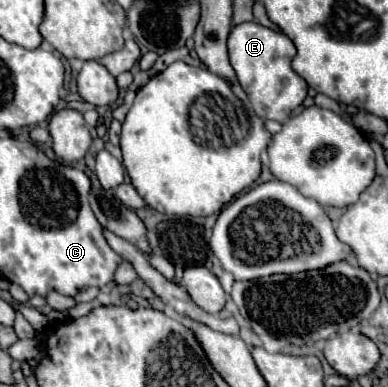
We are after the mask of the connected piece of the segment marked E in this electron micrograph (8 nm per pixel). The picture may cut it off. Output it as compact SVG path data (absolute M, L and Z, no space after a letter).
M241 22L231 28L227 50L237 80L249 96L249 102L259 118L285 122L291 116L291 112L303 104L309 86L291 68L291 60L297 50L295 44L283 32L265 28L257 22Z

